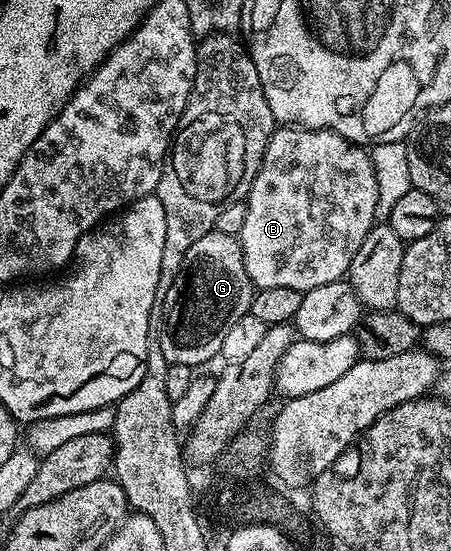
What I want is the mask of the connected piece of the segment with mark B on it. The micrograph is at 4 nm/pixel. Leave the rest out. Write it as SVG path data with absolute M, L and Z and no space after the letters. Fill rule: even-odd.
M291 124L277 128L270 136L270 144L264 153L262 164L258 168L258 176L252 182L252 187L246 199L246 224L242 224L242 232L238 236L240 246L244 250L244 263L257 290L266 288L294 288L295 290L313 290L322 288L322 284L339 282L347 275L350 264L354 260L354 252L362 248L362 240L377 225L376 205L378 204L378 180L374 172L371 153L365 147L338 136L333 130L306 130Z

